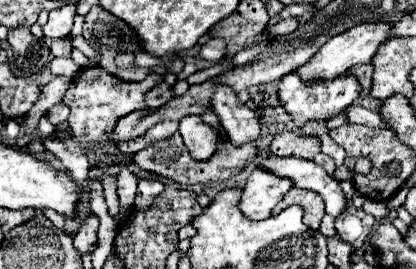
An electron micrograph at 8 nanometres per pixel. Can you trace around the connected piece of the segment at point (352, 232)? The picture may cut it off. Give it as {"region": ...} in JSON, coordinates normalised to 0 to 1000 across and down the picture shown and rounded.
{"region":[[[817,677],[817,699],[832,729],[832,781],[822,788],[822,803],[803,810],[803,848],[817,892],[827,892],[832,907],[841,907],[851,929],[875,922],[889,862],[899,862],[904,848],[904,818],[899,803],[880,796],[875,781],[861,781],[846,766],[846,729],[856,714],[846,677]]]}

